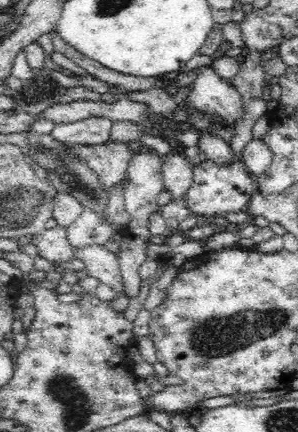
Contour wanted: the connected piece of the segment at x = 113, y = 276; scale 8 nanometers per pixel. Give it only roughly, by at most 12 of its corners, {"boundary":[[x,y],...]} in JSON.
{"boundary":[[103,245],[75,249],[88,276],[112,290],[124,284],[116,253]]}

